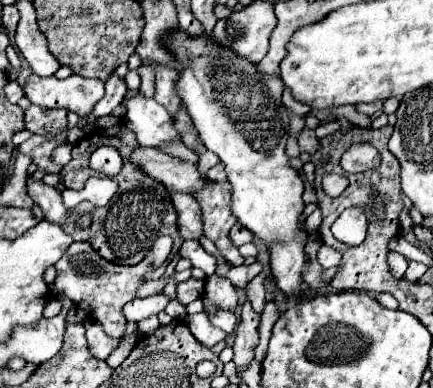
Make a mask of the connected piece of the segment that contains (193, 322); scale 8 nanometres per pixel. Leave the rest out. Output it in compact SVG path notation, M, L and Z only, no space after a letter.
M206 312L188 316L188 318L186 318L186 324L188 324L192 336L194 336L200 344L204 344L204 346L208 346L208 348L226 338L226 334L224 334L220 328L216 328L216 326L210 324Z

